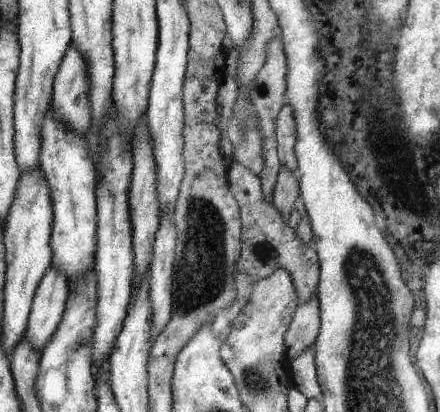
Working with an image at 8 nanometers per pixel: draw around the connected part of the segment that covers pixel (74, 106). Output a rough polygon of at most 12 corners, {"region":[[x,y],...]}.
{"region":[[71,45],[56,73],[53,113],[91,128],[91,78]]}

